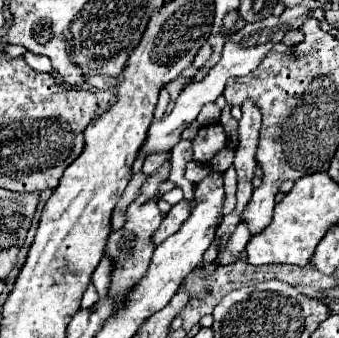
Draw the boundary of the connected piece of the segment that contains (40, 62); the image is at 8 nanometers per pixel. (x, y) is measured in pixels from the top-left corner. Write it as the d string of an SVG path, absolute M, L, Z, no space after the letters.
M27 51L24 54L24 59L28 65L35 71L42 71L42 73L52 73L52 63L46 56L36 55L32 52Z

